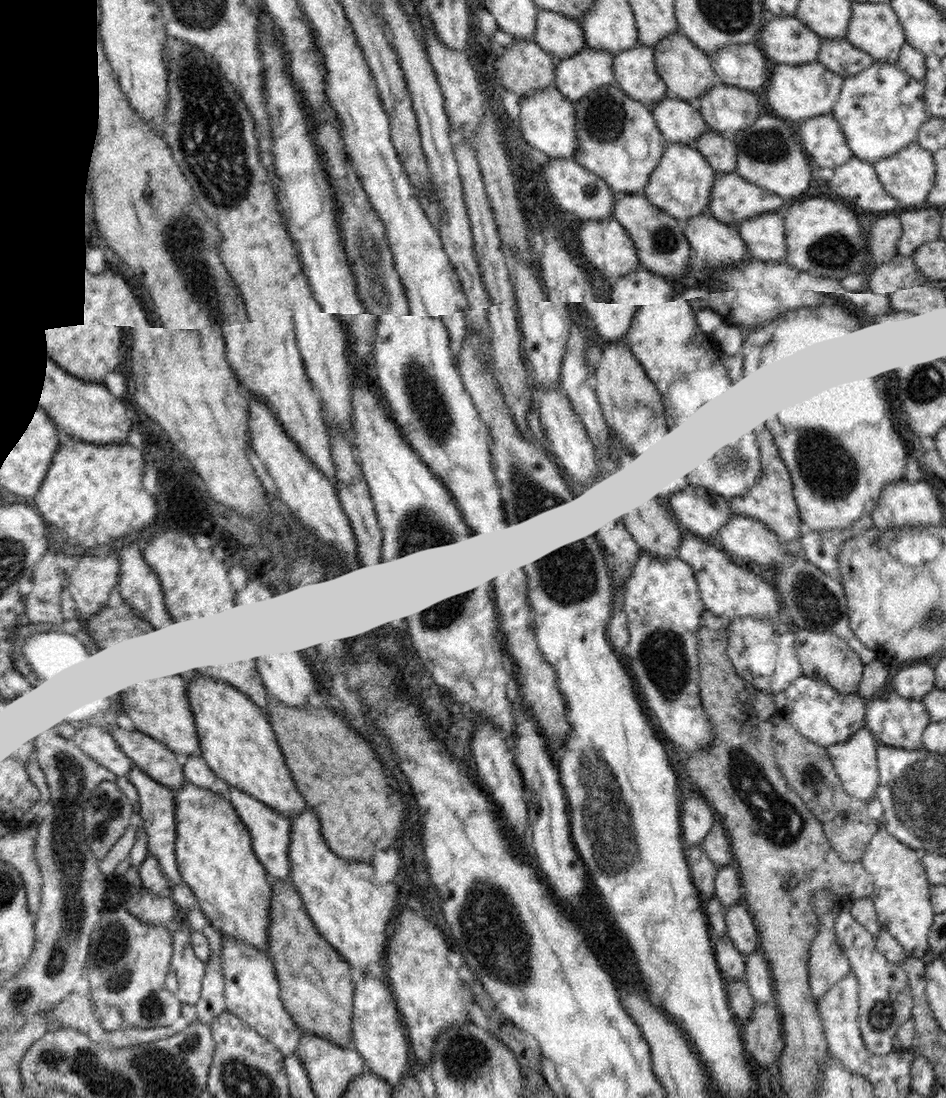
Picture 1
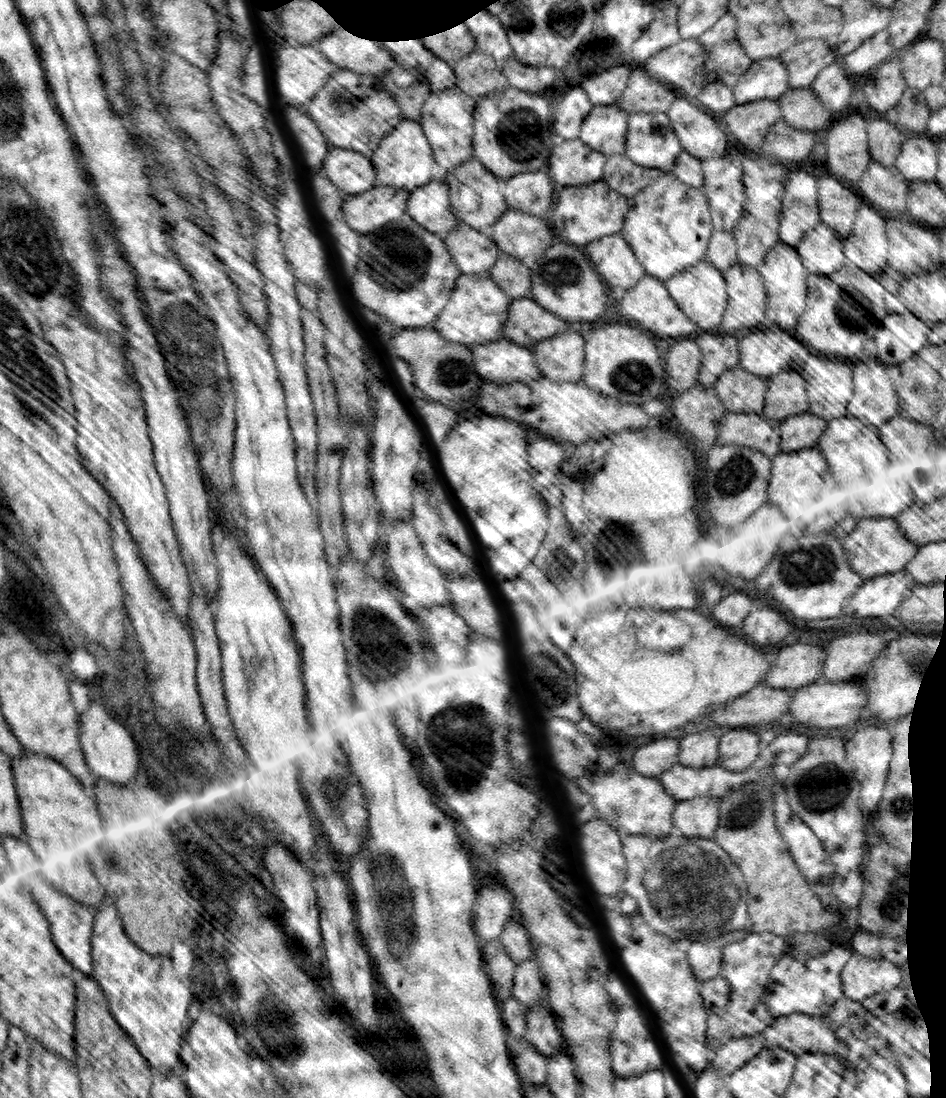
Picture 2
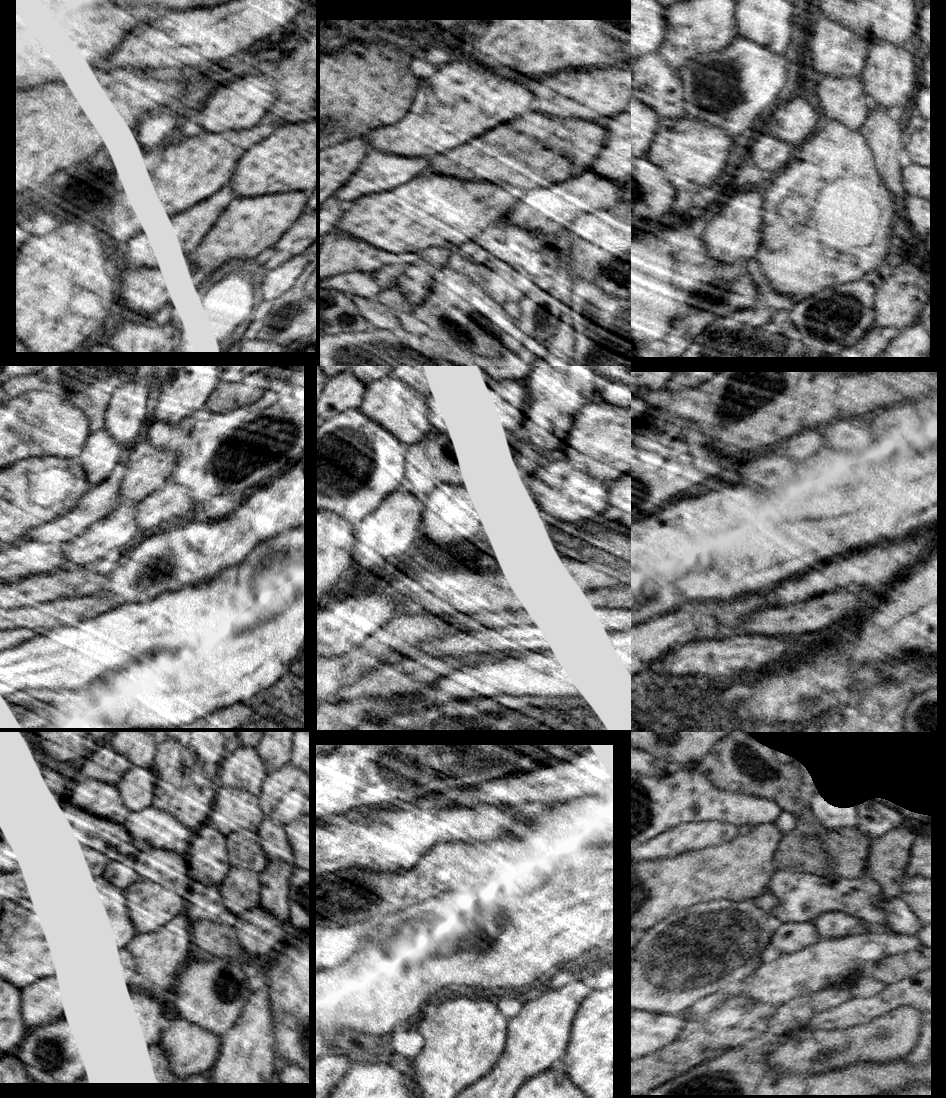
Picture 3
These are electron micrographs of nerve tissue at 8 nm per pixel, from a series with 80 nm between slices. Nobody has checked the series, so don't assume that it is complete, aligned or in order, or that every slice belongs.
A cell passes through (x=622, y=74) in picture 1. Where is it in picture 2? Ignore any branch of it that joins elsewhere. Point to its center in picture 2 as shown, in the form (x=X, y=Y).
(x=429, y=205)

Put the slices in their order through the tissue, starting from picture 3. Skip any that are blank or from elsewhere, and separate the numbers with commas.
3, 2, 1

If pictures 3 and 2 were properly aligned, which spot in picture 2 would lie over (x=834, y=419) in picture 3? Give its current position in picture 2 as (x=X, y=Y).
(x=546, y=982)

